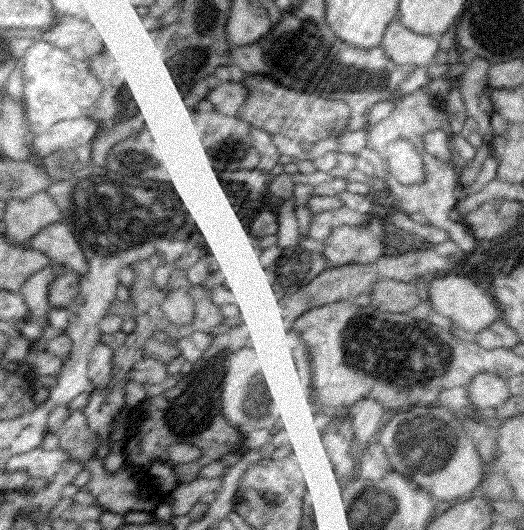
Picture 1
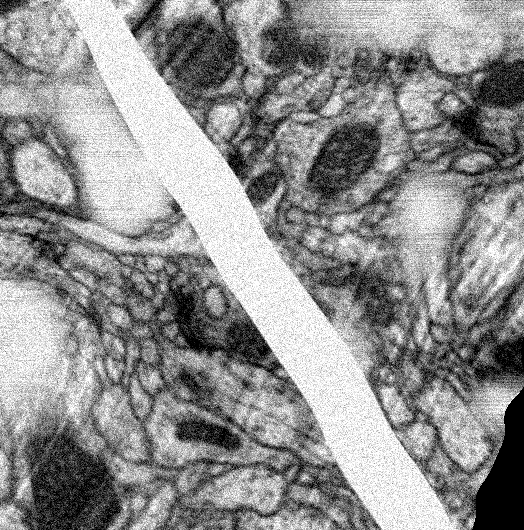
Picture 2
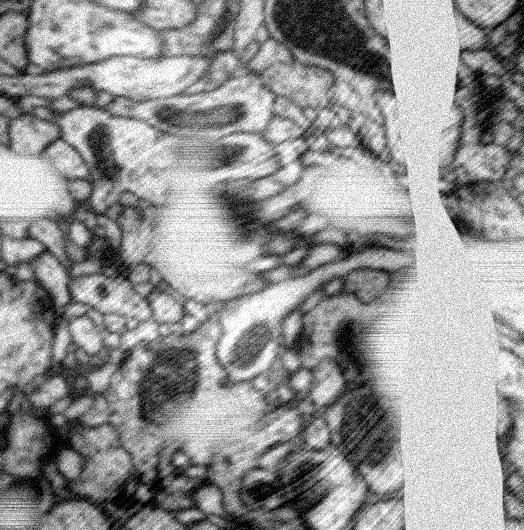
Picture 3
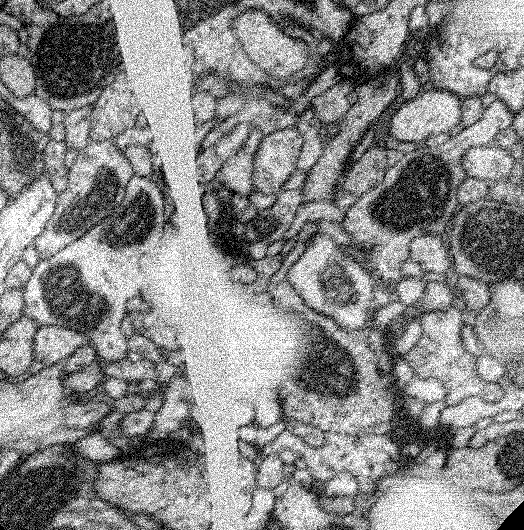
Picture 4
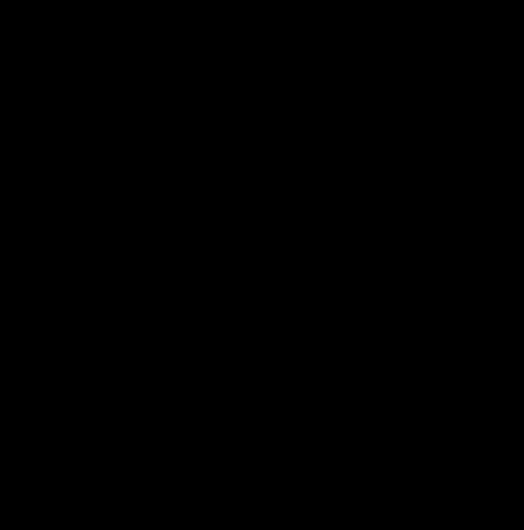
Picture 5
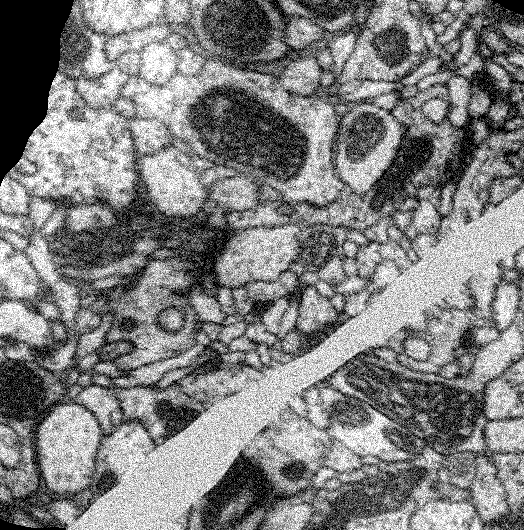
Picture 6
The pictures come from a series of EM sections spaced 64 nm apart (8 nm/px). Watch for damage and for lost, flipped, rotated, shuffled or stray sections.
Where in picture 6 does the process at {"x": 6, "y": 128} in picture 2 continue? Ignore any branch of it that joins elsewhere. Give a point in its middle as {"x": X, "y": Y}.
{"x": 147, "y": 133}

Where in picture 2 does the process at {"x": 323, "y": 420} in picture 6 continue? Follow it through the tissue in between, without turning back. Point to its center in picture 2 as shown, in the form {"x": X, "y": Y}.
{"x": 149, "y": 377}

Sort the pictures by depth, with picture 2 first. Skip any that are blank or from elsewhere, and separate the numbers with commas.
2, 3, 4, 1, 6

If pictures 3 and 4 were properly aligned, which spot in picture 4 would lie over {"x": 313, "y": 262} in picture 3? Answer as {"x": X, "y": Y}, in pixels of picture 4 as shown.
{"x": 308, "y": 216}

